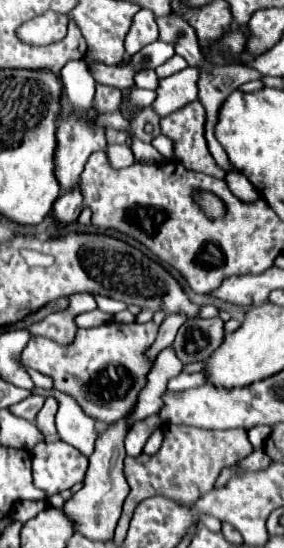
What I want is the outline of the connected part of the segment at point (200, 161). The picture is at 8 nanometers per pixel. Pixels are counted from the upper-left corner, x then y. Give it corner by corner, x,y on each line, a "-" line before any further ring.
191,103
161,119
161,133
175,141
175,159
187,169
201,171
213,177
223,177
225,171
215,165
207,141
203,137
205,109
201,103

